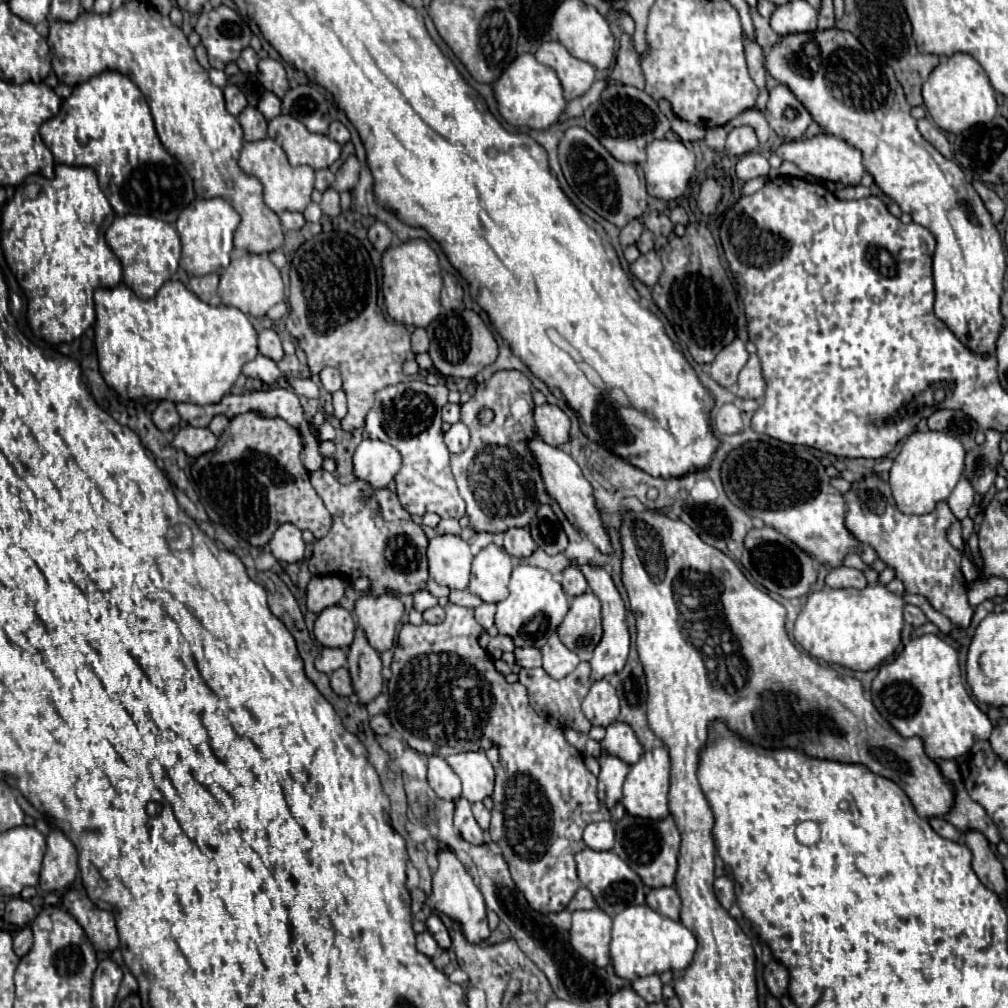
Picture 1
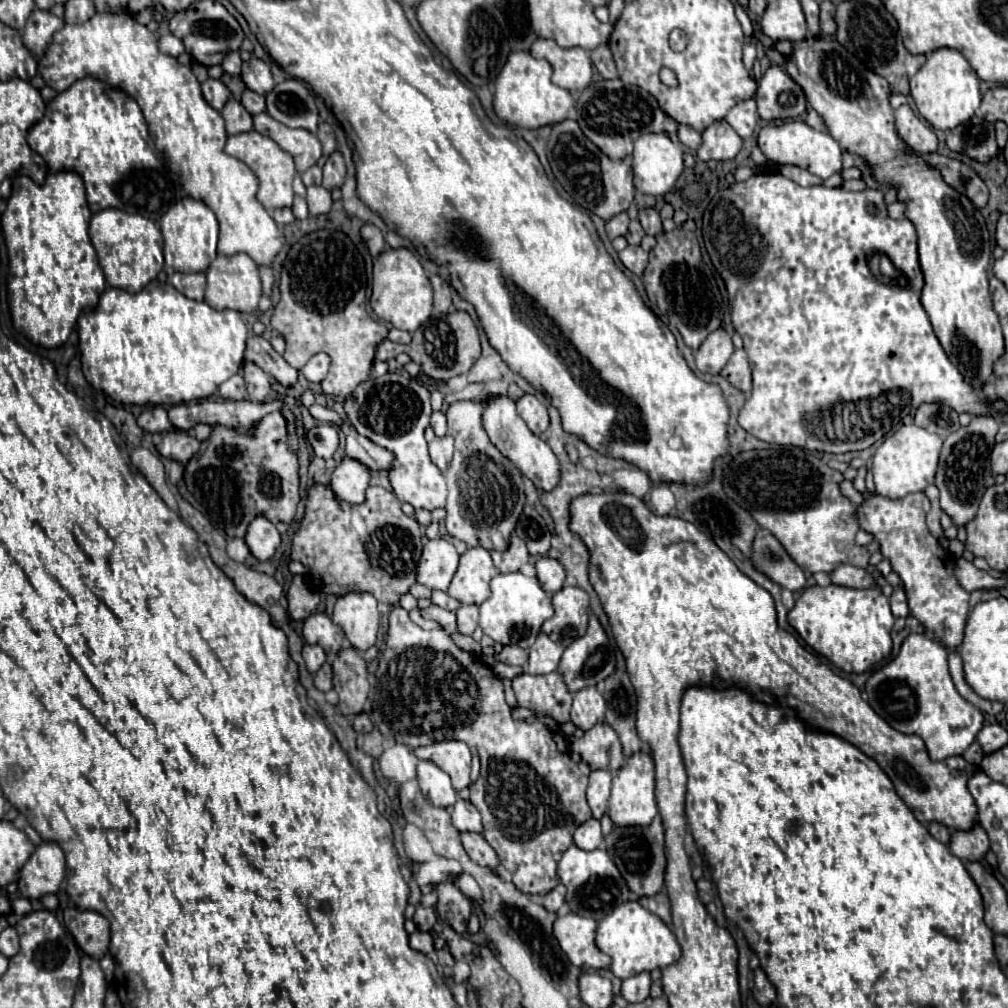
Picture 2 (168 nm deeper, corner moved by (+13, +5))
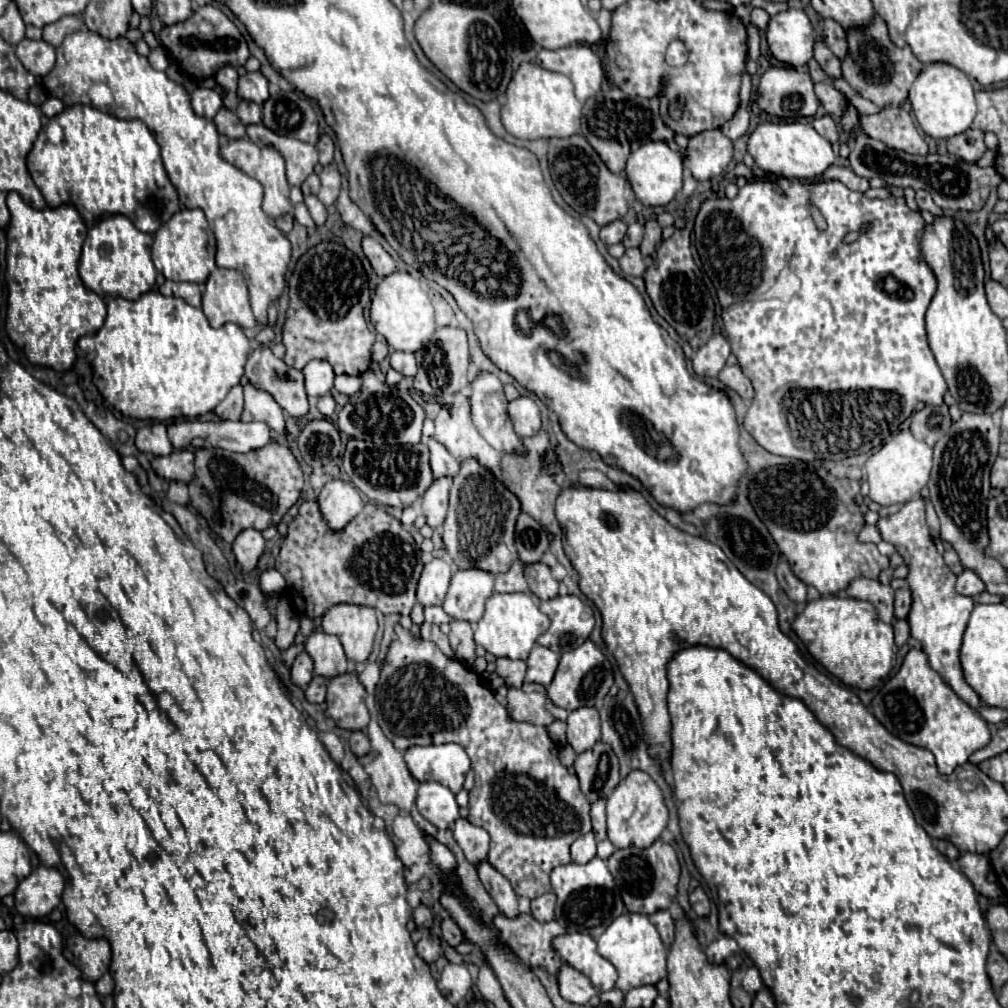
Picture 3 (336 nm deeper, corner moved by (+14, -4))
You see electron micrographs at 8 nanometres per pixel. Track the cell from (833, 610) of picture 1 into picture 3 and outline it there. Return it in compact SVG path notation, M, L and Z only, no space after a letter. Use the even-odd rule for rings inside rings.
M844 594L822 596L806 604L806 608L792 622L792 630L806 644L808 652L846 686L870 690L882 678L886 678L894 664L894 634L892 624L878 620L876 608L870 602L862 602Z

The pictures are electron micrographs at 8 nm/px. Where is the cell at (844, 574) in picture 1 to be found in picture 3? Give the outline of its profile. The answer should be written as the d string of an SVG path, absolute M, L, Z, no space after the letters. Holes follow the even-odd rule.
M854 578L848 584L846 594L850 598L856 598L856 600L872 602L874 608L878 610L878 618L882 622L890 624L894 620L894 616L892 616L892 612L894 612L894 590L890 586L884 586L872 578Z

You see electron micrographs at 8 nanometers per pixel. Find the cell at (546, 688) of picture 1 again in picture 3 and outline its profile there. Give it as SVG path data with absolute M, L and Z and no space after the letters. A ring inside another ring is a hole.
M508 688L508 712L518 722L548 726L554 716L544 706L546 696L540 692L524 692L520 688Z

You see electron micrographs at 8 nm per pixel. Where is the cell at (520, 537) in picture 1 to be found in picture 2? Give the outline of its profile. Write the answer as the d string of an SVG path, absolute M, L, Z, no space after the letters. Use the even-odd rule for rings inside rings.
M511 535L511 543L509 543L507 551L493 551L491 557L493 557L493 563L499 569L499 573L521 571L521 567L529 561L527 547L517 535Z

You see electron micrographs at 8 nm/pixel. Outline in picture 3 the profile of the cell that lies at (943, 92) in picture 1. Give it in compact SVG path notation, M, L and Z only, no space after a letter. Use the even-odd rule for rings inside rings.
M936 62L928 64L910 88L908 99L912 102L914 116L922 130L932 138L952 138L970 128L976 112L974 88L968 76L952 64Z

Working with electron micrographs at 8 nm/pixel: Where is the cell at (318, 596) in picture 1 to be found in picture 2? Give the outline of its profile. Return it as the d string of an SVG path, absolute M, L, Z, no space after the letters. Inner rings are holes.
M295 575L287 589L287 613L293 621L305 621L315 613L319 603L319 593L307 587L303 575Z

